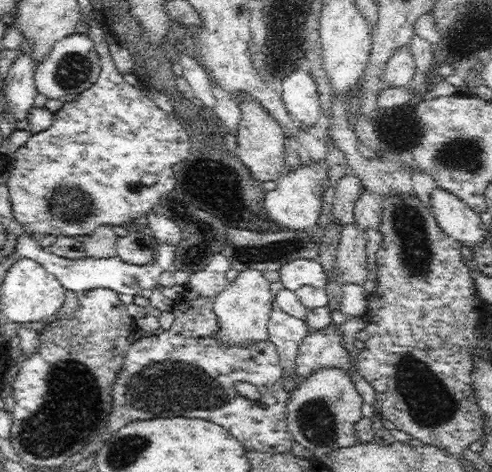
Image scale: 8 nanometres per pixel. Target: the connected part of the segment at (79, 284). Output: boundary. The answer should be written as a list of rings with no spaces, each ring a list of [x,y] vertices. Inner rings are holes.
[[[26,232],[17,238],[16,252],[24,258],[39,262],[47,271],[54,274],[65,289],[72,290],[76,294],[100,288],[134,296],[140,295],[140,292],[146,290],[146,288],[151,289],[158,285],[162,272],[174,273],[177,270],[172,263],[175,260],[174,251],[176,247],[177,244],[158,241],[152,262],[143,265],[124,262],[118,255],[108,258],[94,258],[86,255],[86,258],[83,259],[65,259],[50,252],[48,248],[42,247],[38,243],[38,239],[35,240]]]

